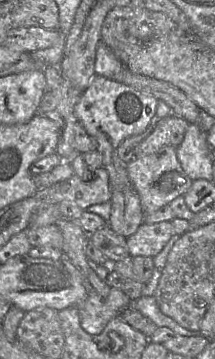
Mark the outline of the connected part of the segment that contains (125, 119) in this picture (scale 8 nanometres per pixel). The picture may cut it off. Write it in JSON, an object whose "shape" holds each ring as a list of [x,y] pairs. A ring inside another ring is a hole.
{"shape":[[[95,74],[88,87],[81,94],[74,107],[77,121],[98,143],[98,150],[103,156],[103,167],[108,171],[112,189],[130,189],[132,183],[127,173],[126,164],[117,156],[117,146],[126,138],[142,133],[155,116],[158,100],[121,82]]]}

